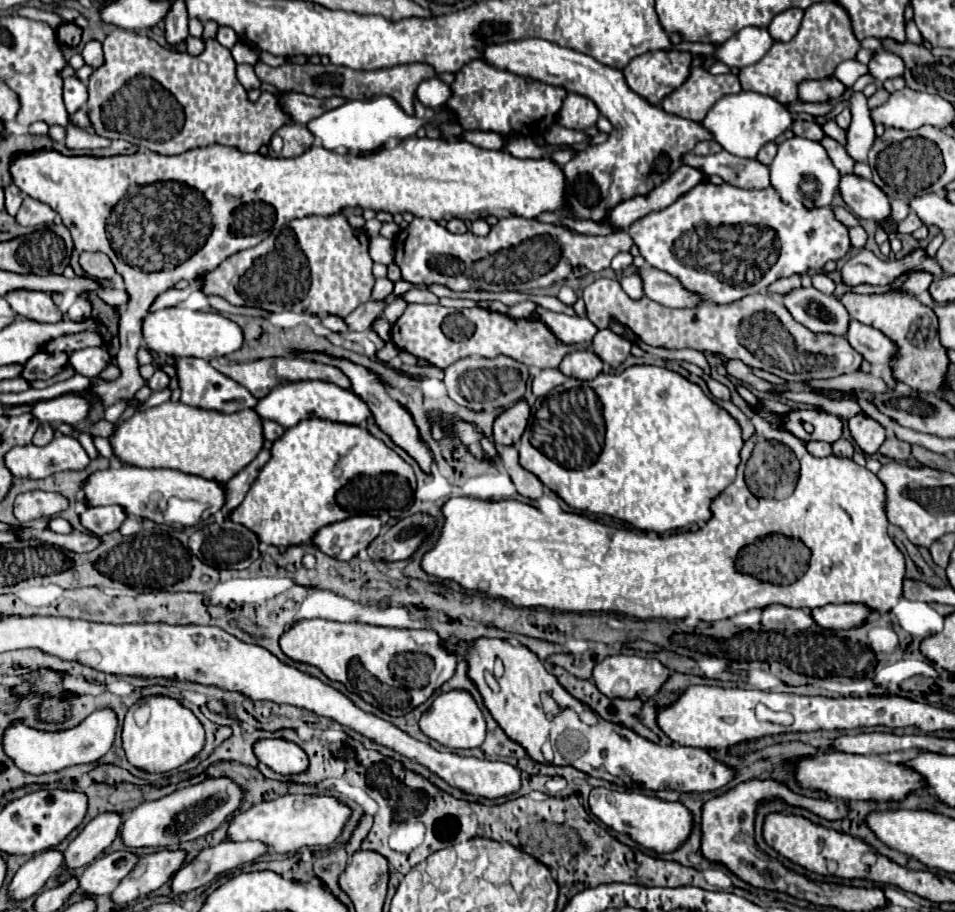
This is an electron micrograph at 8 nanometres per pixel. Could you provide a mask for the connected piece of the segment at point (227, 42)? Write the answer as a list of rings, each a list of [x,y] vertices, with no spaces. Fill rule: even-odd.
[[[220,28],[218,30],[218,36],[216,36],[216,40],[222,44],[222,46],[226,46],[226,48],[232,48],[240,38],[238,38],[238,34],[232,30],[232,28]]]

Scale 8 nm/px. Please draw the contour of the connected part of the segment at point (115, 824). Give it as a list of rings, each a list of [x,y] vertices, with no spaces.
[[[98,814],[86,824],[86,828],[70,842],[64,850],[64,862],[60,870],[74,870],[94,862],[94,858],[104,852],[118,834],[122,826],[122,816],[118,814]]]

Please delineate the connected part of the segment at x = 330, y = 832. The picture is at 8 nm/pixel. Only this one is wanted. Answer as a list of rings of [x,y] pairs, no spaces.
[[[288,794],[270,802],[252,804],[244,812],[236,812],[228,822],[226,840],[260,840],[274,852],[296,852],[302,846],[328,846],[340,836],[348,816],[350,808],[332,796]]]

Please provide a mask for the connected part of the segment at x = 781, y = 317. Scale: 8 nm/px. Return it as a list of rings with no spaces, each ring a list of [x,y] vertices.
[[[600,278],[584,288],[582,298],[586,302],[588,320],[598,330],[604,330],[612,318],[616,318],[648,346],[666,350],[694,348],[698,352],[718,352],[726,358],[738,358],[750,368],[762,368],[788,382],[834,378],[858,370],[858,364],[862,362],[862,356],[854,352],[844,336],[814,336],[812,332],[806,332],[806,328],[802,328],[802,324],[798,324],[784,308],[780,296],[750,294],[734,304],[706,304],[676,310],[654,304],[652,300],[646,300],[646,296],[634,302],[622,290],[616,278]]]

